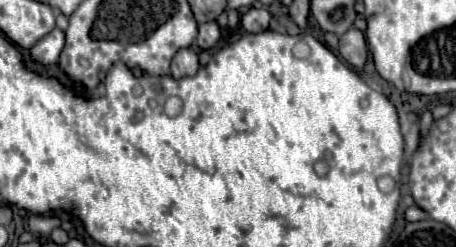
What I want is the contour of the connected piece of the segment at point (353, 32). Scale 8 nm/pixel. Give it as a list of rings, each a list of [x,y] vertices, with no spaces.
[[[350,27],[350,29],[340,37],[340,55],[342,55],[350,65],[354,65],[356,69],[362,69],[362,67],[364,67],[368,49],[366,49],[366,39],[364,39],[364,35],[362,35],[360,29]]]

